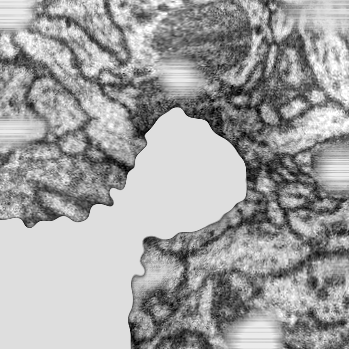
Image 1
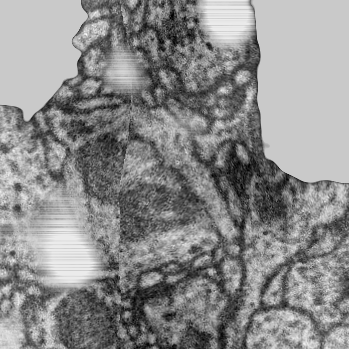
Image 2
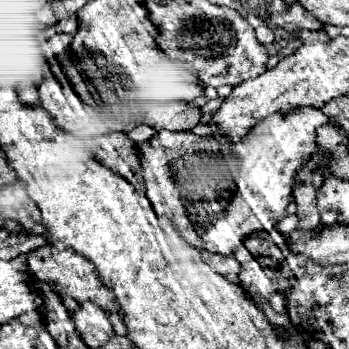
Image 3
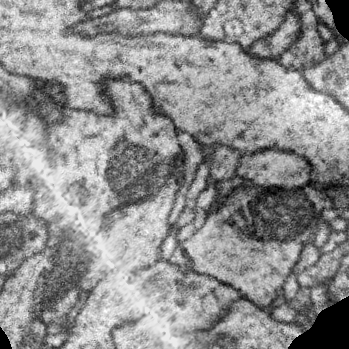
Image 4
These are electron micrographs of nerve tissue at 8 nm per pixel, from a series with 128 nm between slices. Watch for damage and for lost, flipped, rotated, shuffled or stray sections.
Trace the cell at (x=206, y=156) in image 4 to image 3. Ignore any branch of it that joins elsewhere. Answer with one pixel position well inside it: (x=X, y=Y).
(x=115, y=152)

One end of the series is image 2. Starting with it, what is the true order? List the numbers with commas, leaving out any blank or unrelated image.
2, 1, 3, 4

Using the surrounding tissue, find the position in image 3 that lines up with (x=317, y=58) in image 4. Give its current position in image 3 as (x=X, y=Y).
(x=1, y=204)

